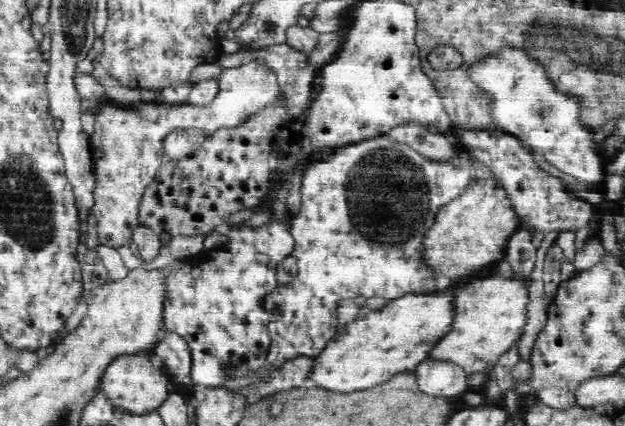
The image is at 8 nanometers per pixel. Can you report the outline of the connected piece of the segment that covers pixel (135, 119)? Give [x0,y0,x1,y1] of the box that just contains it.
[90,63,283,250]

